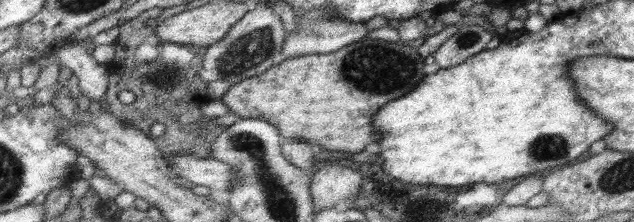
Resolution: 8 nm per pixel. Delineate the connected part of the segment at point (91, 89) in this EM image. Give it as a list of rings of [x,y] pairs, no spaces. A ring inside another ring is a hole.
[[[80,42],[63,43],[55,50],[58,55],[56,58],[60,65],[76,76],[82,95],[88,97],[90,102],[100,102],[106,93],[109,72],[107,65],[96,63],[91,55],[86,54],[86,49]]]

